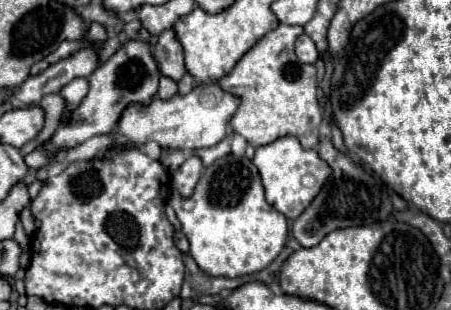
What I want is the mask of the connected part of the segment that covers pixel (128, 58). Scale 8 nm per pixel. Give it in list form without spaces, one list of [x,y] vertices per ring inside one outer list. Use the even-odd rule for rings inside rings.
[[[129,39],[127,43],[123,43],[123,47],[111,55],[103,65],[99,65],[91,75],[89,75],[89,93],[87,97],[81,101],[81,105],[71,113],[71,121],[65,125],[59,125],[59,129],[55,131],[55,135],[49,139],[49,143],[45,143],[43,147],[35,149],[33,153],[29,153],[25,157],[25,163],[29,167],[41,169],[43,165],[47,165],[47,157],[53,155],[59,149],[71,149],[77,143],[87,141],[93,135],[107,135],[115,129],[119,113],[129,105],[129,103],[147,103],[151,101],[151,97],[157,93],[157,85],[159,85],[159,65],[151,53],[151,45],[147,41],[141,39]]]

